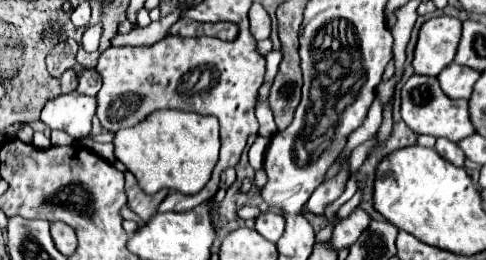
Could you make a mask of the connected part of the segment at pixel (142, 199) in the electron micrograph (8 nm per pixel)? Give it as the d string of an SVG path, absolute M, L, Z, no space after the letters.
M126 172L126 194L128 194L128 206L130 206L138 216L142 216L144 220L150 220L150 218L156 214L160 202L166 198L168 190L160 190L160 192L156 192L154 196L144 194L144 192L140 190L134 174L132 174L132 172Z

